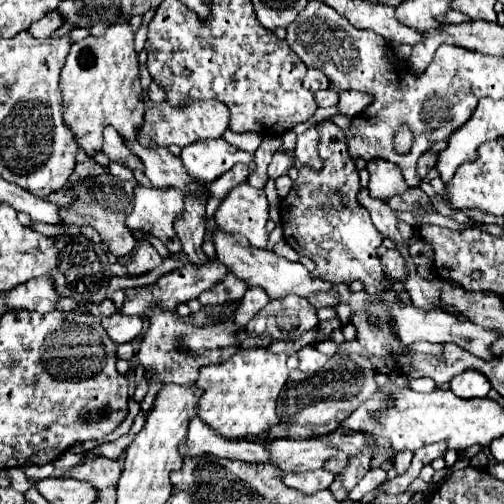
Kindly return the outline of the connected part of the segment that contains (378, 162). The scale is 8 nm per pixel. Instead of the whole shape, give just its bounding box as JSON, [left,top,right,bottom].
[366,159,408,199]

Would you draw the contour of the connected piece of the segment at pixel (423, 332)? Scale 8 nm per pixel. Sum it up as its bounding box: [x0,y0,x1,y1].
[392,305,498,359]

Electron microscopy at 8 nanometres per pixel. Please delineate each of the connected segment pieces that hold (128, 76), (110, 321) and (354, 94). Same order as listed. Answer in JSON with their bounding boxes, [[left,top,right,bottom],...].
[[60,21,144,159],[100,313,144,345],[338,91,370,117]]

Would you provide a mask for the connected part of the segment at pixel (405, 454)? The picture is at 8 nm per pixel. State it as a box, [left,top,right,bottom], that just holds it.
[394,451,412,475]

